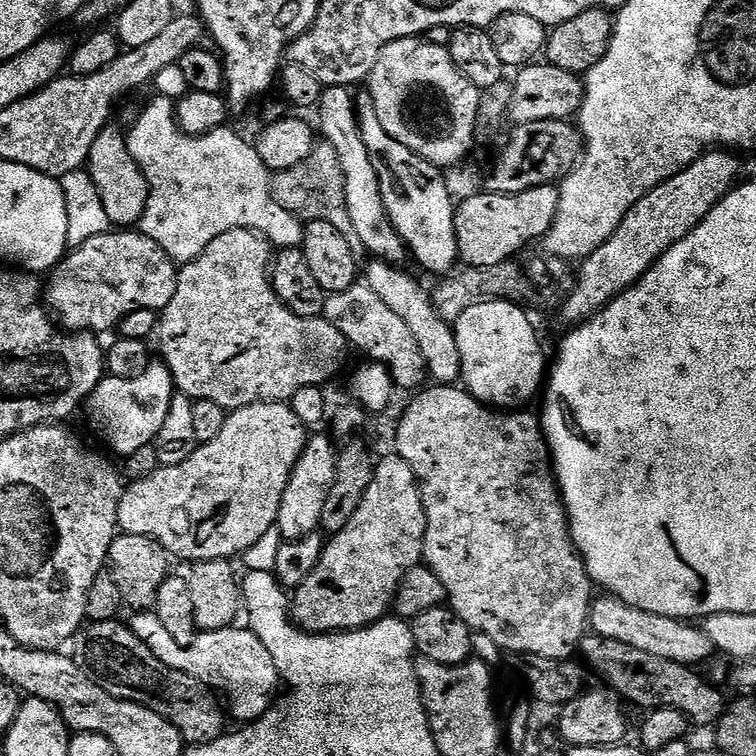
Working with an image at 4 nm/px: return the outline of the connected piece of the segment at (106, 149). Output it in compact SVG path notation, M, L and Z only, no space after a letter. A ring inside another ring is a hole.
M110 122L104 127L102 134L94 138L86 170L90 178L94 178L98 194L102 194L102 203L106 205L106 218L110 218L112 225L120 230L128 230L139 225L148 201L148 183L138 162L134 162L134 158L128 153L128 142L123 127L120 129L116 122Z

